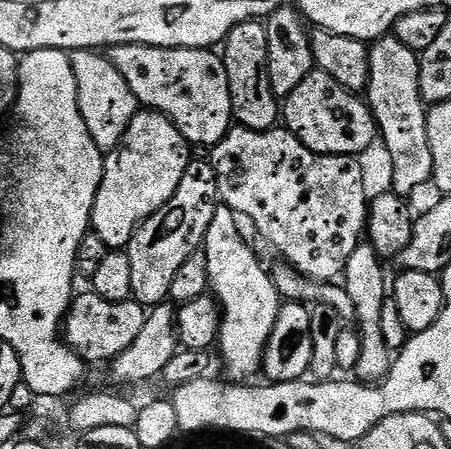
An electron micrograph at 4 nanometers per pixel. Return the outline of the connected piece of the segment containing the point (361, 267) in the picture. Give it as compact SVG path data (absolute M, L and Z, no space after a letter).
M363 241L357 246L355 253L347 257L343 276L343 286L355 305L356 326L361 336L361 348L355 375L358 380L369 385L376 384L385 378L391 362L391 352L387 349L387 341L383 341L383 329L379 329L379 321L383 314L383 301L387 298L387 279L385 283L385 271L381 266L383 266L381 256L375 253L375 249L369 242Z

